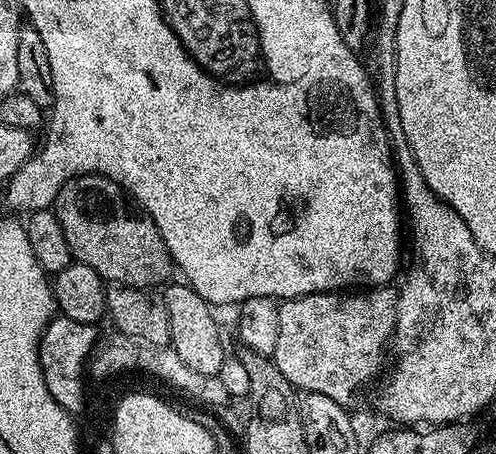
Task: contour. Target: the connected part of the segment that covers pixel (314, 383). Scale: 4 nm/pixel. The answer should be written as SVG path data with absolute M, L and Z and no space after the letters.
M373 287L368 291L312 293L282 300L277 306L279 339L275 342L271 359L294 389L327 395L327 399L335 399L335 403L352 406L357 389L363 388L380 371L385 349L387 353L387 346L393 340L393 328L397 322L397 295L396 288Z

